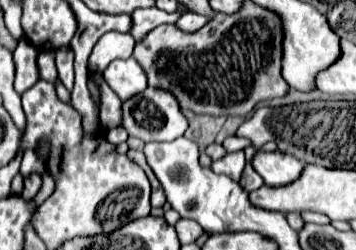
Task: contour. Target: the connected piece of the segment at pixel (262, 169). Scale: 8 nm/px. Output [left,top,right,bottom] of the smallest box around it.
[251,151,305,187]

